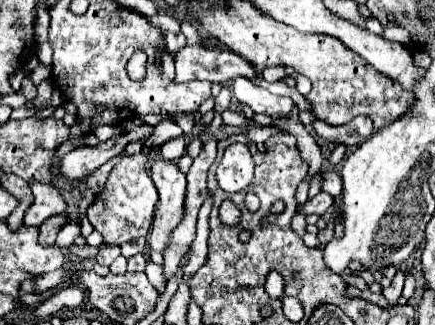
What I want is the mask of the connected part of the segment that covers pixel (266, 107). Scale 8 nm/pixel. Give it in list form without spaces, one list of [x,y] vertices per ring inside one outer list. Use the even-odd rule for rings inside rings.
[[[239,75],[239,77],[233,79],[233,95],[239,99],[241,105],[249,105],[255,113],[287,117],[291,107],[293,107],[293,101],[289,97],[271,95],[269,91],[255,85],[245,75]]]

